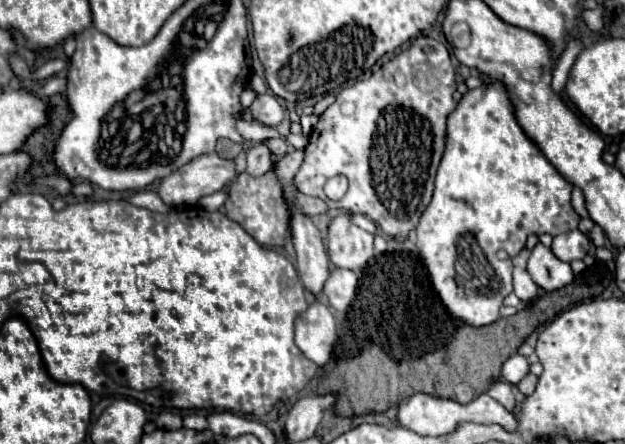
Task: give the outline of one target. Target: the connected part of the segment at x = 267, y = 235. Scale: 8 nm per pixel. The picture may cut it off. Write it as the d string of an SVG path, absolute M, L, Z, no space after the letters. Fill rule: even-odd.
M289 151L285 157L277 159L275 165L261 177L249 177L247 173L239 173L237 179L229 185L229 199L225 201L225 213L233 221L239 221L243 229L265 247L281 247L289 237L291 223L291 203L285 197L285 187L291 185L299 165L303 161L303 151Z

